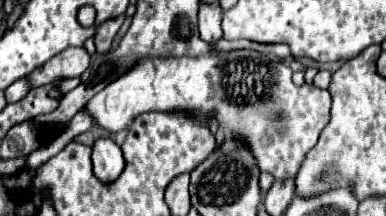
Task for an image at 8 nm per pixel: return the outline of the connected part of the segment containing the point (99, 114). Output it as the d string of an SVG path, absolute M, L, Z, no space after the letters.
M235 50L235 52L207 54L207 56L197 56L197 58L189 58L189 56L181 56L181 58L175 58L175 56L171 56L171 58L141 58L131 70L127 70L123 76L119 76L119 80L111 82L107 88L103 88L99 94L95 94L95 96L89 100L87 110L91 112L93 120L95 120L101 128L105 128L105 130L109 130L109 132L119 132L119 130L123 130L125 126L129 126L129 124L135 120L135 116L139 116L139 114L143 114L143 112L177 112L177 110L185 110L185 112L191 112L199 122L205 124L205 114L211 112L211 110L215 110L217 122L219 122L221 126L229 128L233 134L237 134L237 136L241 136L241 138L245 138L245 140L249 142L249 146L251 146L251 150L253 150L253 156L255 156L257 162L259 162L259 168L261 168L263 172L271 172L271 174L275 176L275 180L285 180L285 178L291 178L291 176L297 174L297 170L299 170L303 158L305 158L307 152L317 144L321 130L323 130L323 128L327 126L327 122L329 122L329 108L331 108L331 96L329 96L327 90L319 90L319 88L313 86L313 84L311 84L311 86L309 86L309 84L303 84L303 86L297 88L297 86L293 84L291 76L293 76L293 70L291 70L285 62L271 62L271 60L267 60L263 54L253 52L253 50Z

